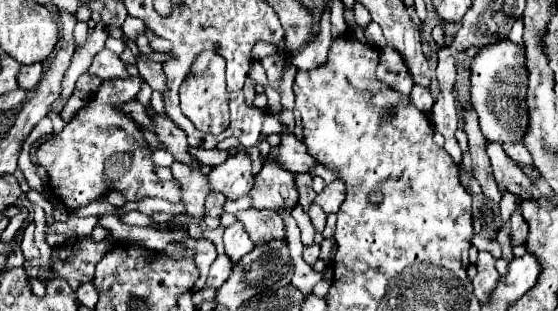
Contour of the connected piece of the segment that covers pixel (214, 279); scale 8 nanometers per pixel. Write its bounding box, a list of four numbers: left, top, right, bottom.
[206,255,232,289]

